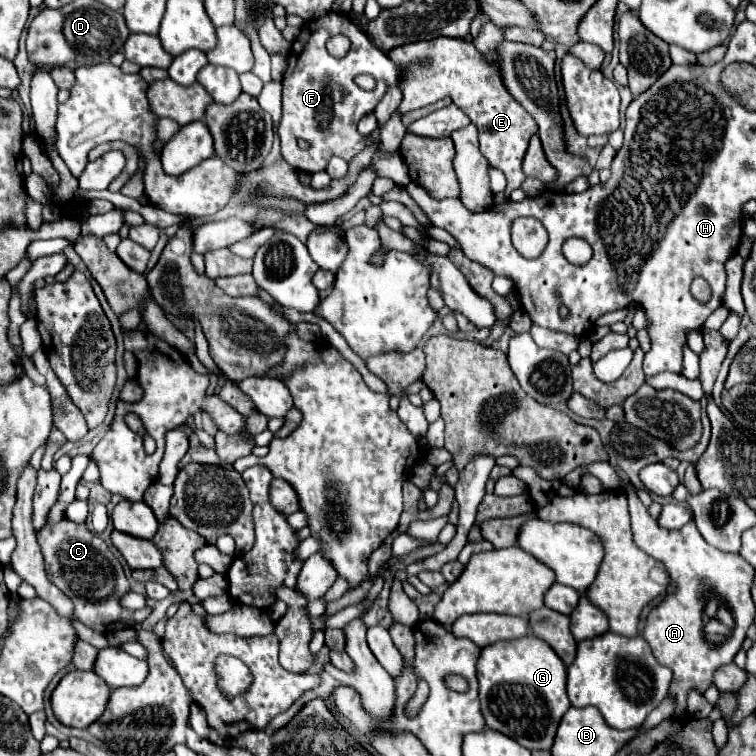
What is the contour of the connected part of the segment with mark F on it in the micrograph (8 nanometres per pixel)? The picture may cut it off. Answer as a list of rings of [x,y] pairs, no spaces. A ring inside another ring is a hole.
[[[330,12],[318,20],[312,20],[312,22],[306,22],[302,26],[302,32],[298,34],[296,38],[296,46],[292,46],[292,56],[288,56],[288,68],[284,72],[284,78],[282,78],[282,86],[284,86],[284,94],[282,94],[282,120],[278,124],[278,136],[280,136],[280,148],[282,148],[282,156],[296,168],[296,170],[302,170],[302,172],[320,172],[320,170],[326,170],[328,166],[328,160],[332,156],[340,156],[344,158],[346,162],[352,162],[352,158],[356,154],[360,154],[362,150],[366,150],[370,144],[372,144],[372,136],[362,136],[358,132],[358,122],[362,116],[374,112],[376,104],[382,100],[384,92],[388,86],[396,84],[398,82],[398,76],[400,76],[400,68],[398,64],[394,64],[382,50],[378,50],[370,38],[366,36],[366,32],[362,32],[358,28],[358,24],[348,16],[348,14],[336,14],[336,12]],[[332,36],[346,36],[350,38],[352,46],[350,46],[350,52],[344,56],[344,58],[334,58],[328,54],[326,50],[326,42],[332,38]],[[358,74],[370,74],[376,78],[376,88],[366,92],[362,88],[358,88],[354,84],[354,78]],[[302,138],[310,144],[310,148],[300,148],[296,146],[296,140]]]

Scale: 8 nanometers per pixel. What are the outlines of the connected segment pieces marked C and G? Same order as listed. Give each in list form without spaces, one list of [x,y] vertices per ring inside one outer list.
[[[62,518],[60,522],[48,524],[42,532],[38,532],[38,544],[46,560],[46,574],[50,582],[66,592],[74,604],[74,616],[82,624],[106,634],[118,628],[132,628],[148,616],[148,612],[136,612],[120,606],[120,598],[130,590],[122,564],[112,554],[108,544],[88,530],[86,524],[76,524]]]
[[[536,636],[496,642],[478,658],[480,704],[486,726],[498,730],[528,750],[550,750],[556,728],[572,706],[566,694],[566,666],[558,654]]]

